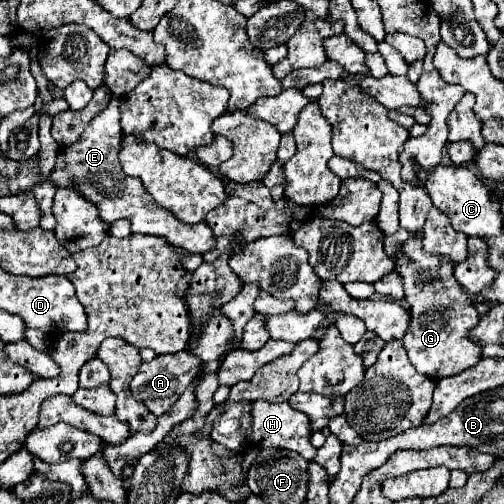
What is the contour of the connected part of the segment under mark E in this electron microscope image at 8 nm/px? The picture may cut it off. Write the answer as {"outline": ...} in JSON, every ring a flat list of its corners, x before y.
{"outline":[[112,98,106,112,100,112,82,132,80,140,68,148,62,148,56,156,56,166,50,172,50,182,56,188,70,188,74,186,88,202,98,208,100,220,112,224,116,220,128,218,132,224,132,232,162,236,170,244,180,246,188,252,202,254,214,248,214,234,210,232,208,224,184,224,172,212,158,206,154,198,144,190,138,178,130,178,122,172,122,164,118,160,118,148,122,142,122,126,120,126,120,110,118,98]]}

